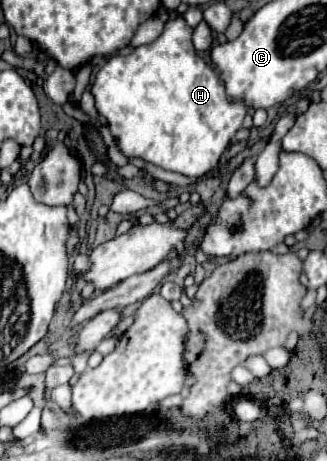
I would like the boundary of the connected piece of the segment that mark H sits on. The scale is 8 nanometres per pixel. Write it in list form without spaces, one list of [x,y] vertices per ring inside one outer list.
[[[178,17],[168,21],[164,33],[150,45],[136,47],[130,55],[112,55],[98,71],[92,85],[92,95],[100,115],[108,121],[110,131],[118,139],[118,147],[126,157],[140,157],[152,165],[182,173],[186,177],[202,177],[218,165],[230,139],[242,127],[246,107],[226,99],[216,71],[194,51],[190,41],[192,31],[194,29]]]

